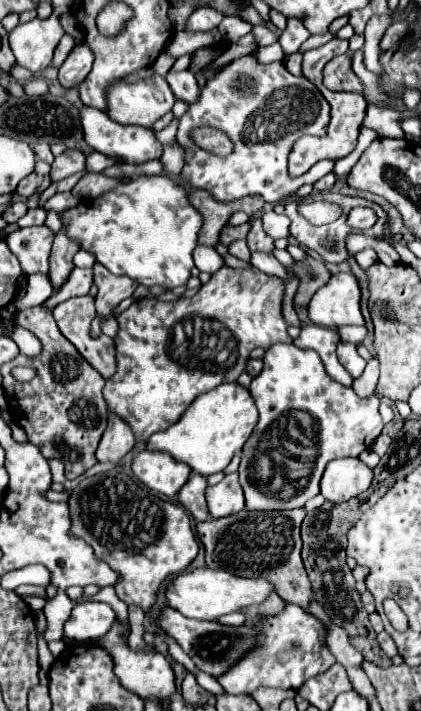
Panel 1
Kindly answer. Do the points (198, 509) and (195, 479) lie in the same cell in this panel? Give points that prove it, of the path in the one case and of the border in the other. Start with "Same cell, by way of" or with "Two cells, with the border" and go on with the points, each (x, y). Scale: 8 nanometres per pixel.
Same cell, by way of (197, 494)

